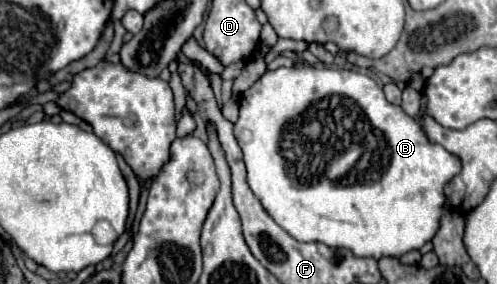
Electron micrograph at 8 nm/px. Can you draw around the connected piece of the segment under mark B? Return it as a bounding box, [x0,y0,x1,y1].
[235,65,461,257]

